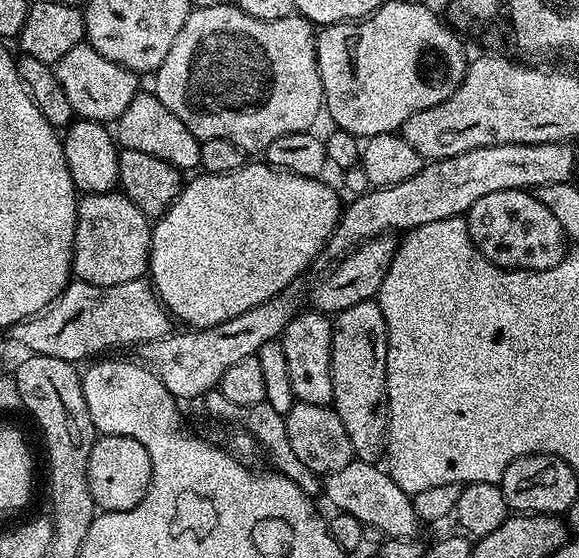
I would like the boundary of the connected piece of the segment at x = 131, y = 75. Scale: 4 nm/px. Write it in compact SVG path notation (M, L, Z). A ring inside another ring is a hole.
M87 43L76 45L54 66L58 83L62 83L62 91L66 91L66 99L70 99L70 107L77 118L101 123L115 122L116 118L130 107L136 98L137 74L125 65L102 56Z

